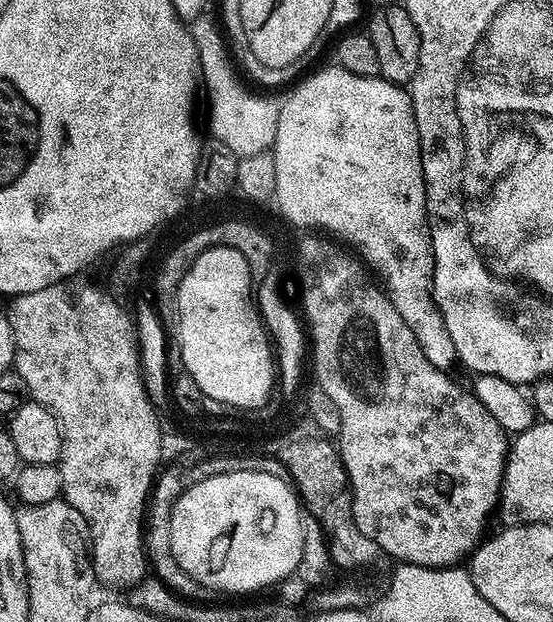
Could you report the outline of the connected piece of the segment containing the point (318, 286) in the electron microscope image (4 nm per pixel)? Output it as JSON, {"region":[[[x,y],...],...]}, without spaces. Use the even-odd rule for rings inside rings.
{"region":[[[305,235],[301,241],[301,250],[297,253],[297,265],[301,268],[301,305],[305,308],[304,320],[307,322],[307,333],[311,338],[311,359],[313,369],[317,372],[316,384],[335,403],[339,411],[339,452],[345,464],[345,476],[353,499],[355,523],[367,539],[377,545],[382,554],[394,557],[394,562],[406,565],[422,565],[432,569],[443,569],[464,562],[472,554],[482,540],[481,532],[485,529],[485,519],[489,512],[498,506],[501,491],[501,480],[505,477],[505,459],[507,456],[507,434],[504,429],[491,419],[491,411],[479,403],[472,392],[460,389],[449,378],[450,374],[443,369],[436,369],[427,361],[419,339],[415,339],[415,331],[407,327],[403,315],[395,311],[388,293],[371,276],[370,270],[352,252],[346,251],[340,244],[317,235]]]}

